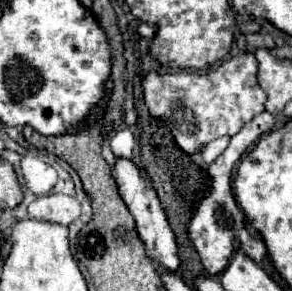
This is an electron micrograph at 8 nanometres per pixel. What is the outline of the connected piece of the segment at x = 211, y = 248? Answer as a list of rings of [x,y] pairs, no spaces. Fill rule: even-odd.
[[[263,111],[259,113],[257,117],[253,117],[249,123],[243,125],[243,129],[231,137],[231,143],[229,147],[207,167],[207,175],[209,175],[209,191],[203,199],[199,199],[195,203],[195,209],[193,209],[193,215],[191,215],[191,221],[189,221],[189,239],[193,241],[199,257],[201,257],[201,263],[205,267],[205,271],[209,275],[219,275],[227,263],[229,263],[229,257],[235,249],[235,241],[239,243],[237,247],[243,249],[253,261],[261,263],[263,255],[265,255],[265,245],[263,241],[253,241],[249,229],[247,229],[247,221],[245,221],[245,215],[243,211],[239,209],[235,197],[233,197],[233,191],[231,191],[231,169],[233,165],[241,159],[241,155],[247,151],[249,145],[253,145],[261,135],[269,133],[275,125],[275,119],[271,113]]]

